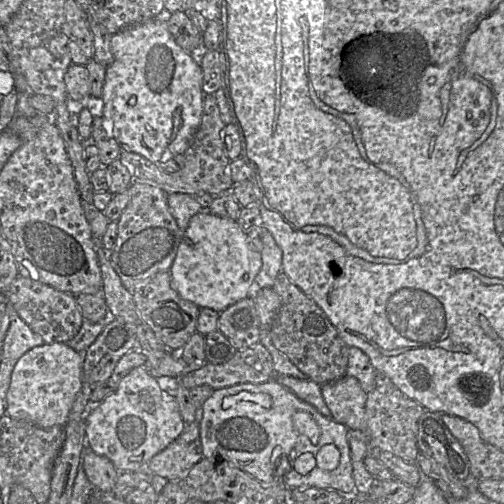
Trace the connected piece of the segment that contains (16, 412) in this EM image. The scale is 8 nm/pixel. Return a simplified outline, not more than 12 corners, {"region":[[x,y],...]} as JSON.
{"region":[[61,342],[26,352],[6,414],[64,427],[82,387],[82,353]]}

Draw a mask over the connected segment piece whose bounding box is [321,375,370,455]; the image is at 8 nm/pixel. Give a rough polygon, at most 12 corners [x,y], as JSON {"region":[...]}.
{"region":[[344,375],[321,385],[334,421],[364,434],[367,393]]}

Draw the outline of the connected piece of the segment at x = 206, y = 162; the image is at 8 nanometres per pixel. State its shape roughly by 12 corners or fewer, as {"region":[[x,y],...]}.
{"region":[[214,95],[201,123],[184,166],[166,173],[121,149],[132,182],[166,193],[231,192],[225,127]]}

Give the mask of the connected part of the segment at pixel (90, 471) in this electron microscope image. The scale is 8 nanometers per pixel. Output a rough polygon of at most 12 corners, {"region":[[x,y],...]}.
{"region":[[86,449],[81,465],[92,485],[113,491],[120,473],[109,459]]}

